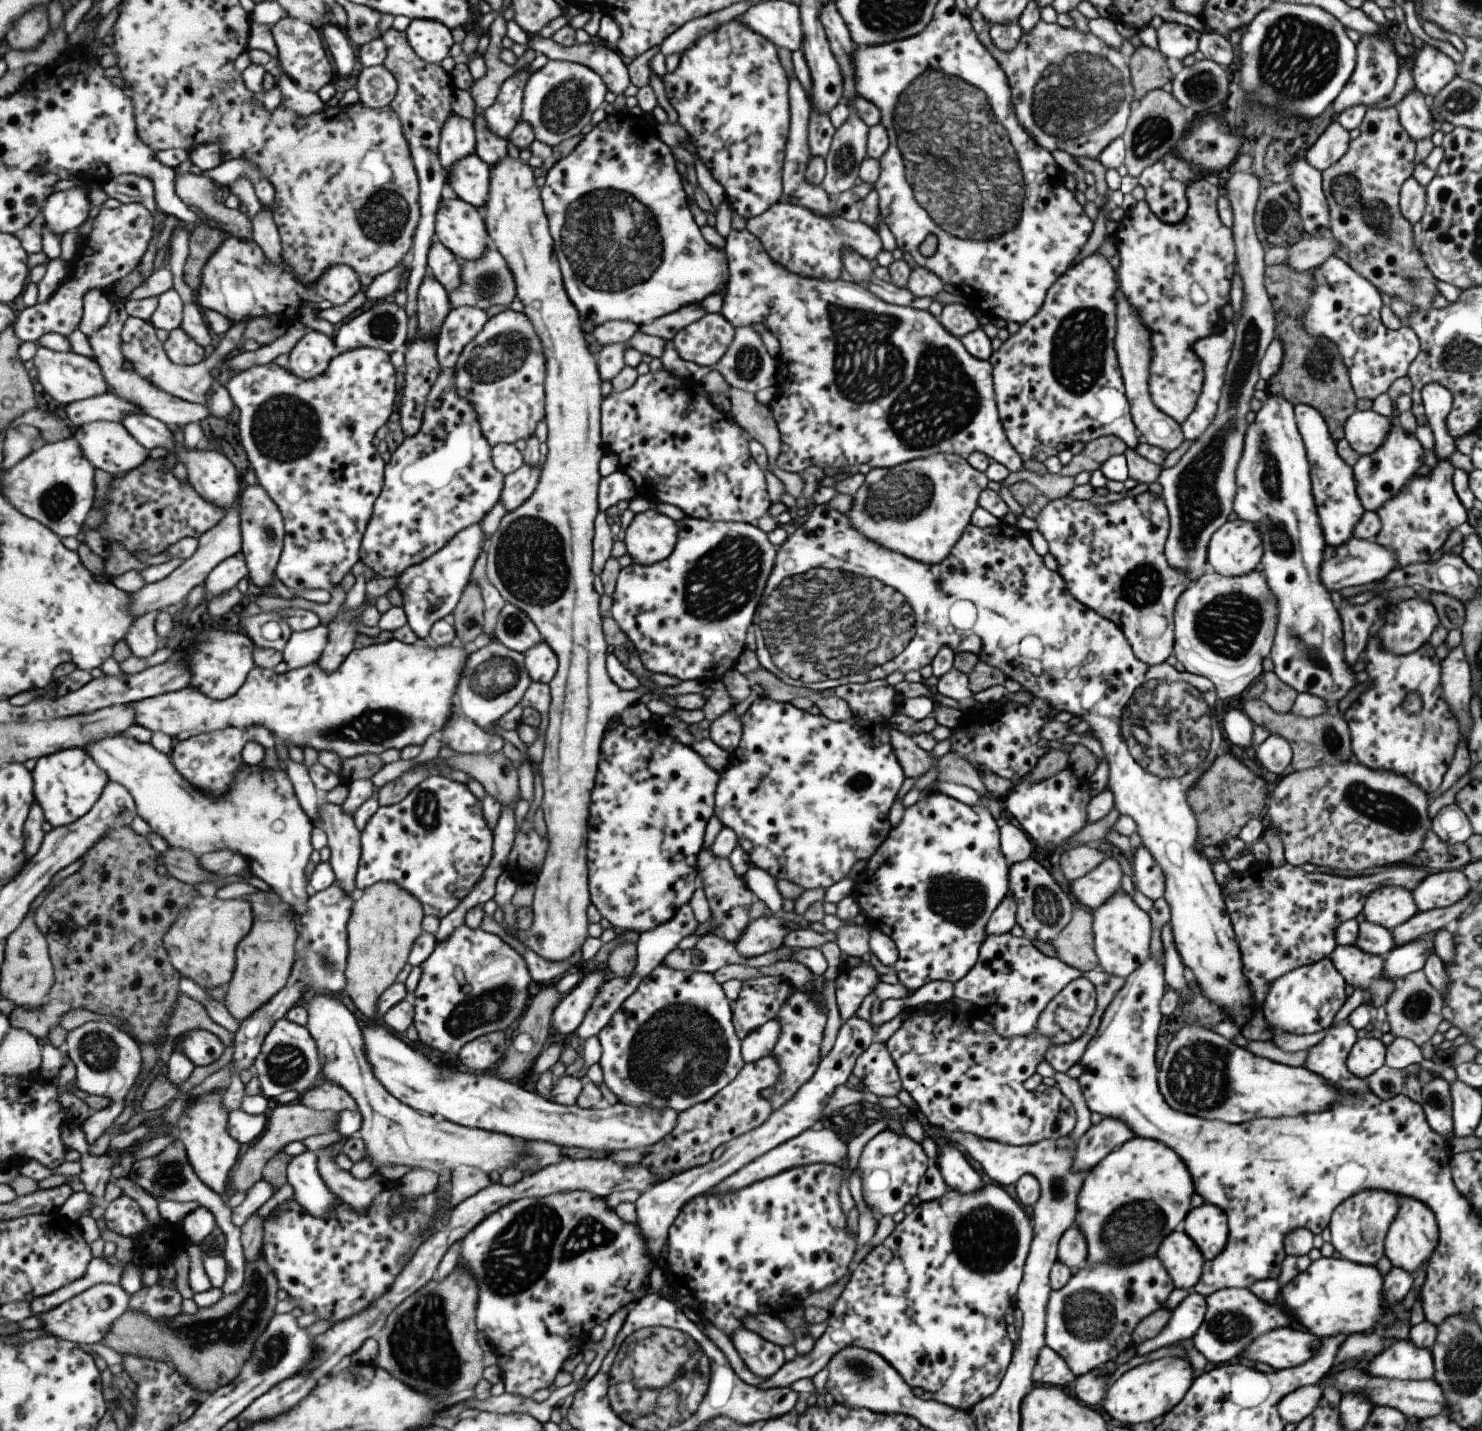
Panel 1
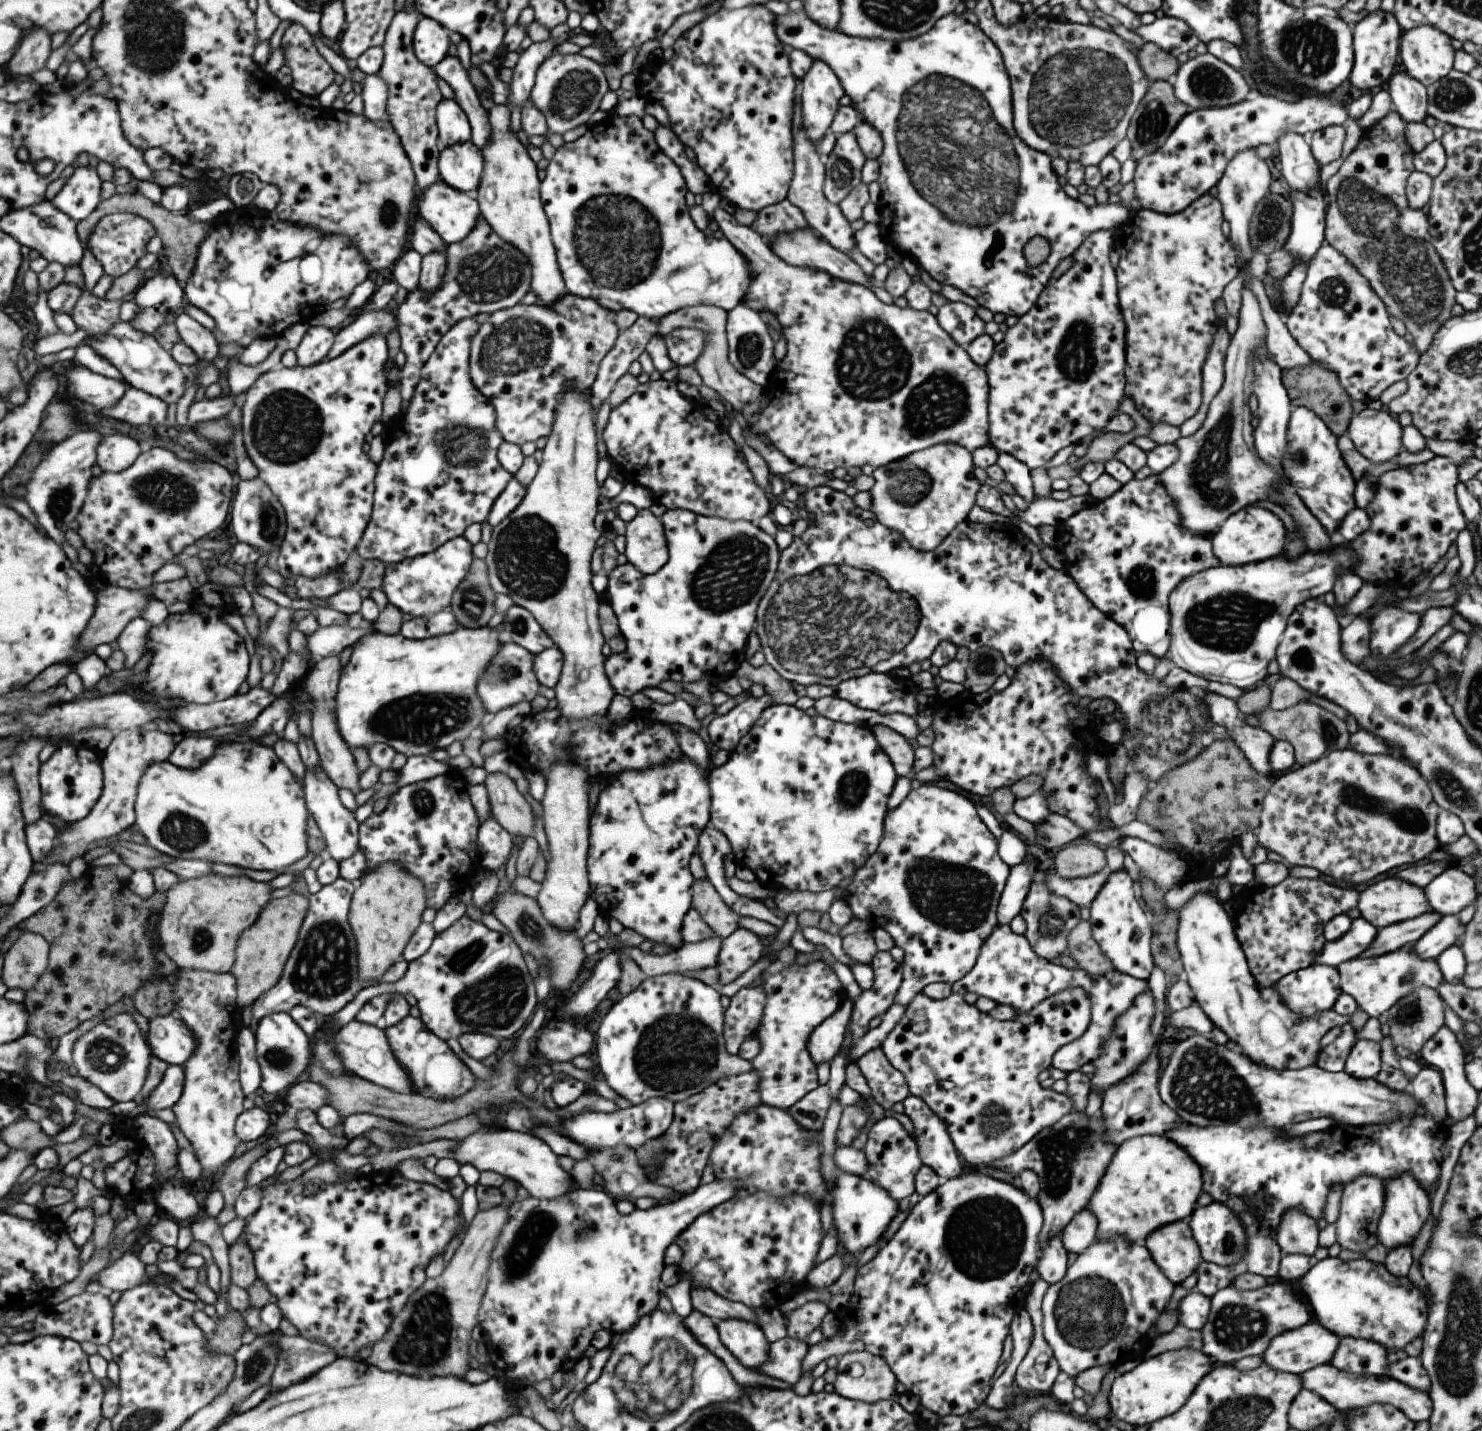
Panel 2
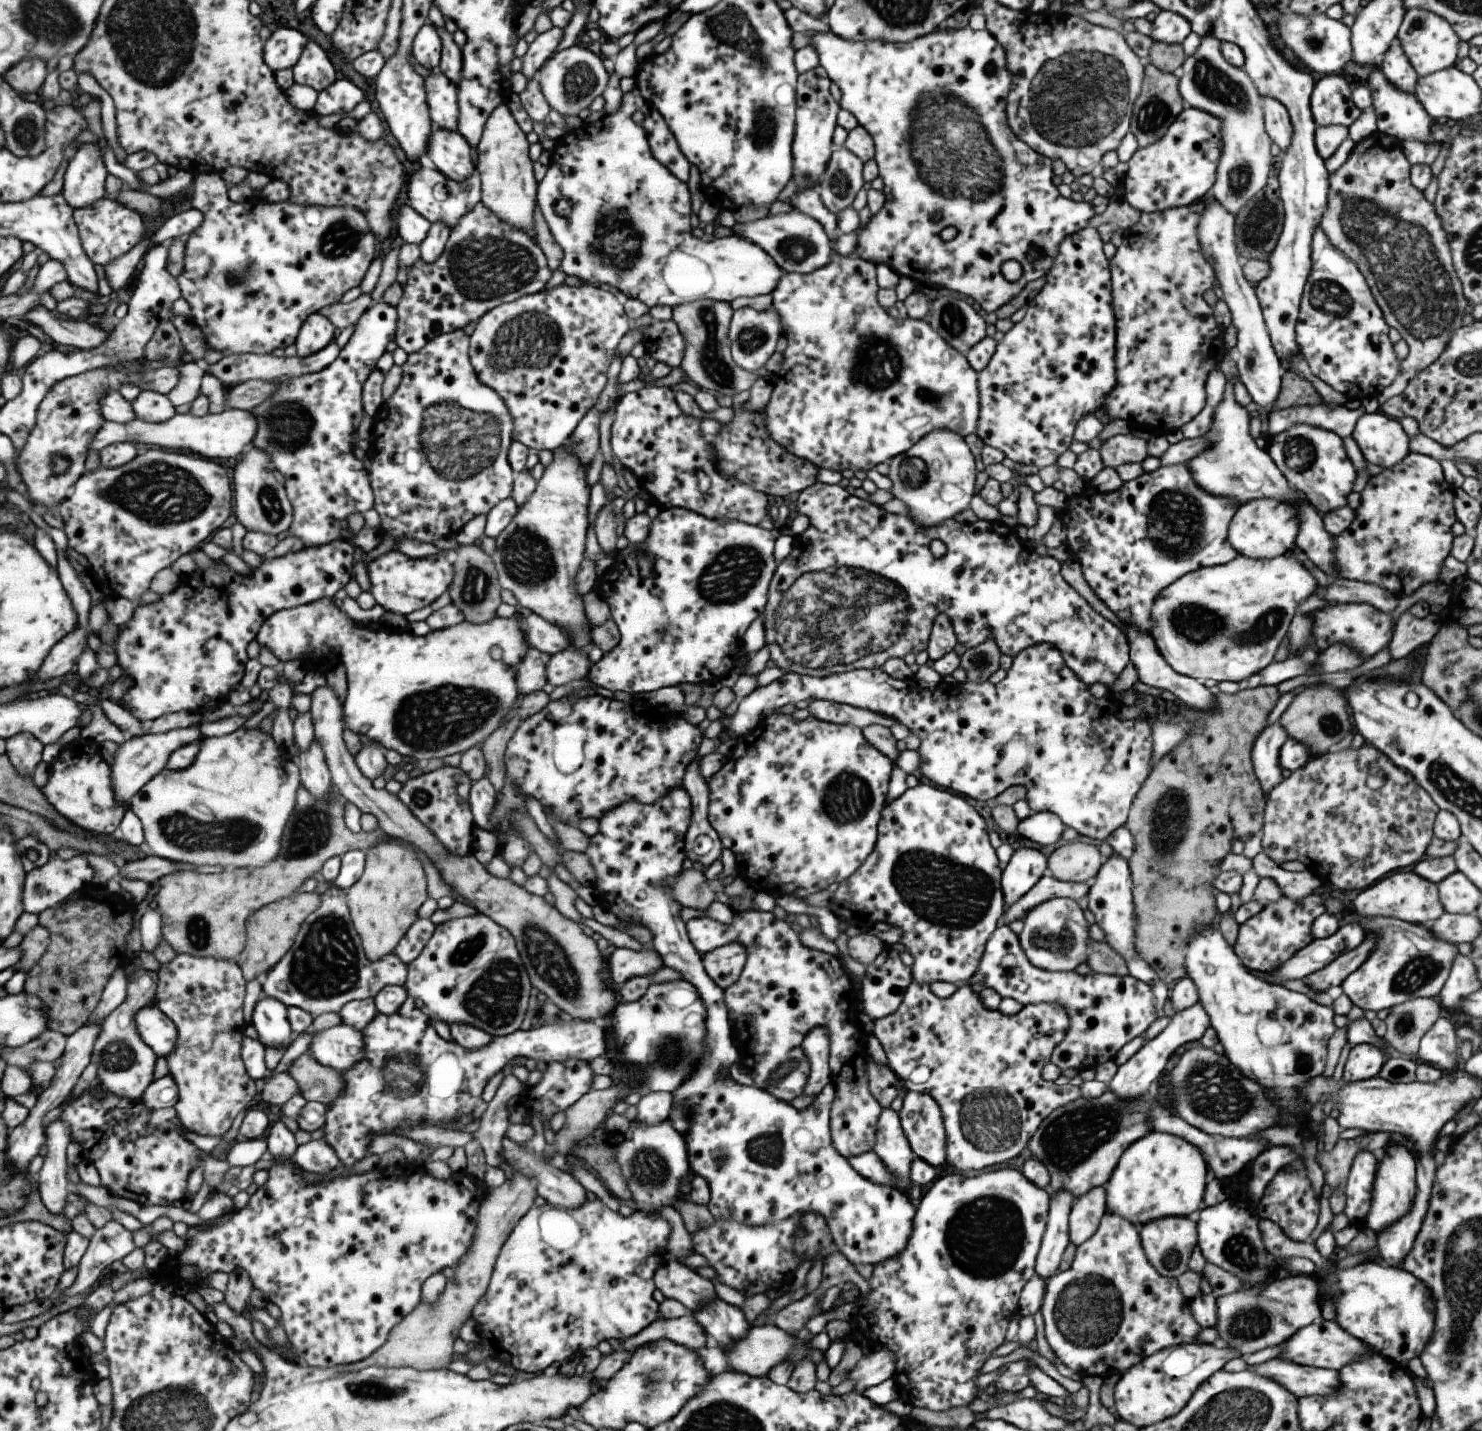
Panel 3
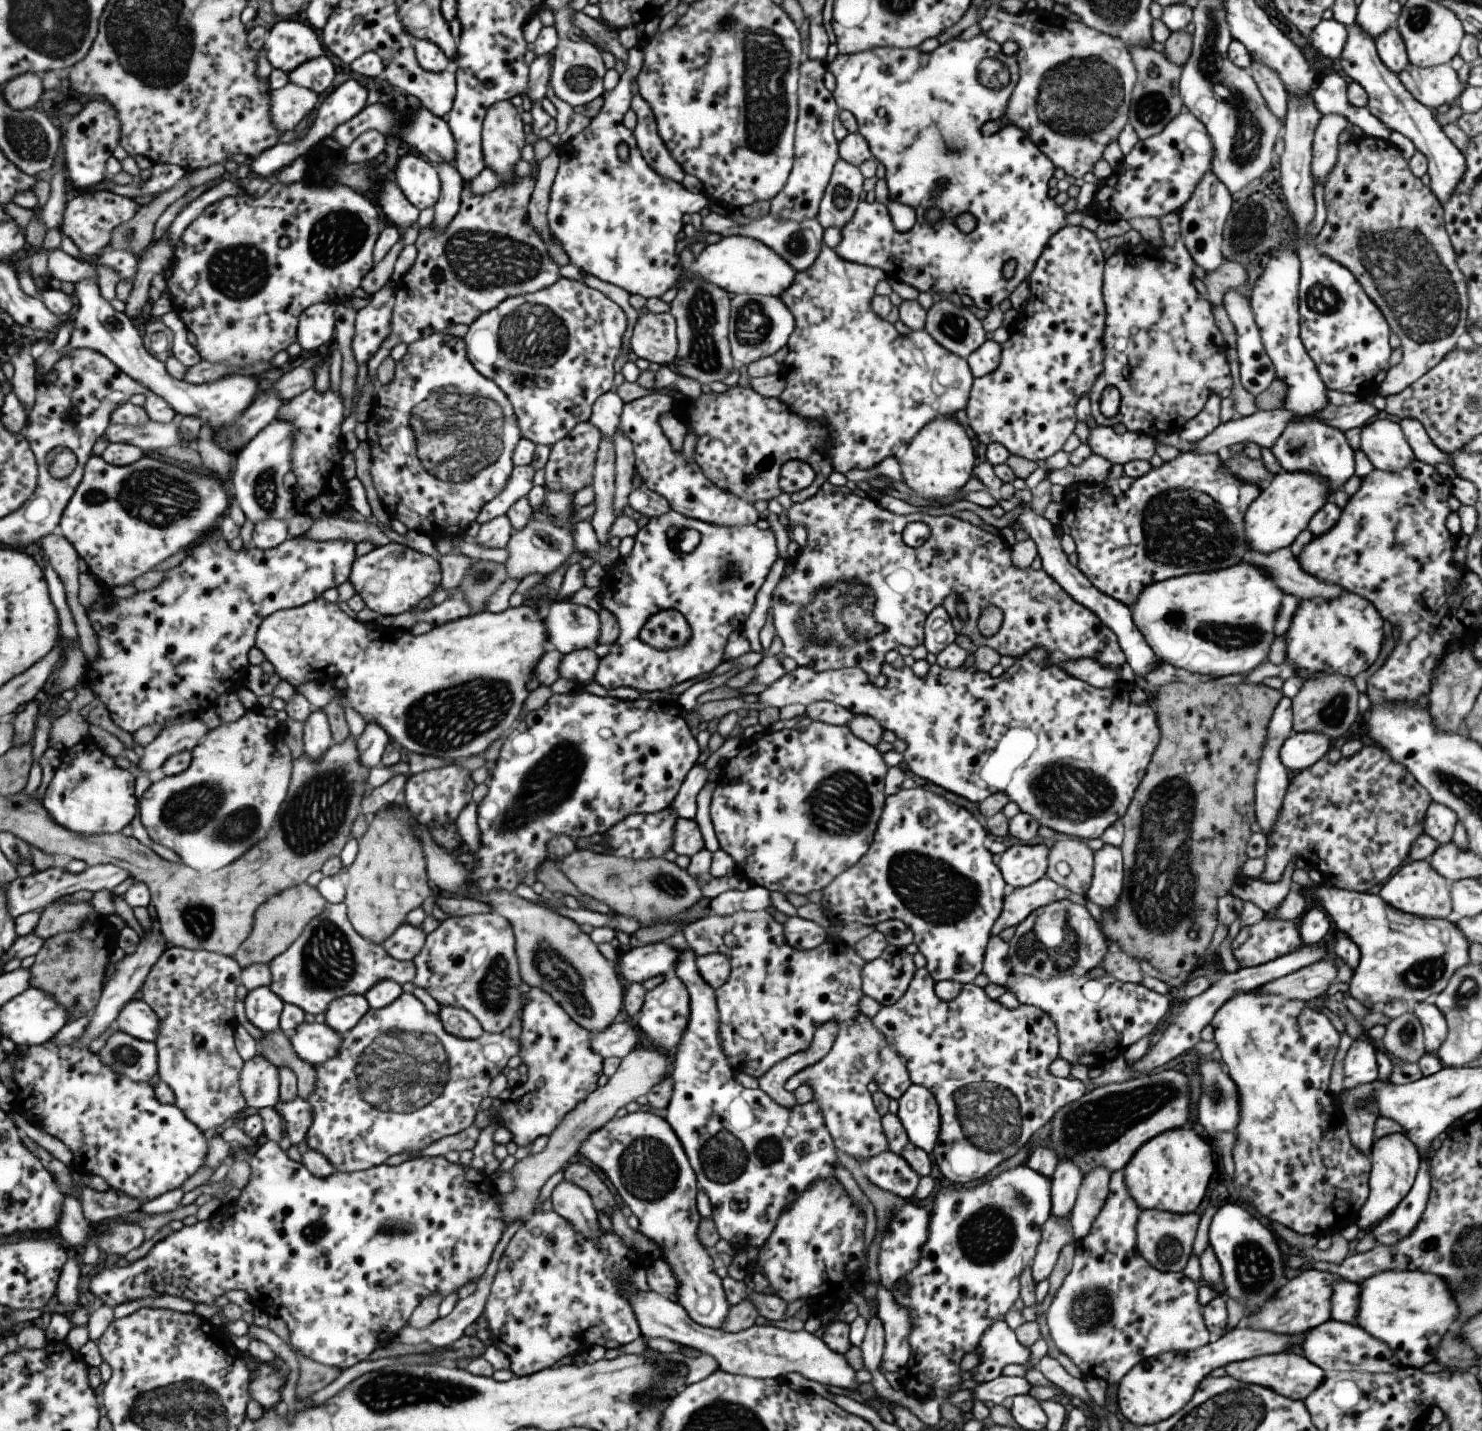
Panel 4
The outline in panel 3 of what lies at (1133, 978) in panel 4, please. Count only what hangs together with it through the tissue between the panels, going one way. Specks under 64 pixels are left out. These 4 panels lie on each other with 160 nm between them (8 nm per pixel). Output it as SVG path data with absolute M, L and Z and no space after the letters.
M1087 942L1087 958L1085 964L1095 974L1123 976L1128 975L1123 958L1113 952L1104 942Z

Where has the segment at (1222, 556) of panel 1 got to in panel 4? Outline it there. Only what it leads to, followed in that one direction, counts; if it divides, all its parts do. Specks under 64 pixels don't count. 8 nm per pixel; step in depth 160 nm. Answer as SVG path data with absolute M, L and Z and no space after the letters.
M1280 471L1273 475L1269 486L1243 512L1243 536L1248 550L1261 554L1272 554L1275 550L1289 547L1296 536L1307 529L1309 520L1329 499L1327 482L1317 474Z

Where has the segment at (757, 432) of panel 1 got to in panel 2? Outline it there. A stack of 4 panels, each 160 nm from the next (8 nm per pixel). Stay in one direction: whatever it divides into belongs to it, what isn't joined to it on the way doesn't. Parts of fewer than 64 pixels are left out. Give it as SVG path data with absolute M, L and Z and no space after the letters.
M696 305L689 308L684 308L671 312L657 322L656 334L659 336L666 336L675 328L695 328L701 330L705 334L705 346L701 350L701 354L697 356L693 369L697 371L702 384L711 388L718 395L720 400L725 400L729 403L733 410L741 412L741 408L749 402L753 402L755 398L759 397L763 388L757 384L751 383L745 376L733 370L727 360L727 342L725 336L725 322L727 319L727 312L721 308L712 305Z

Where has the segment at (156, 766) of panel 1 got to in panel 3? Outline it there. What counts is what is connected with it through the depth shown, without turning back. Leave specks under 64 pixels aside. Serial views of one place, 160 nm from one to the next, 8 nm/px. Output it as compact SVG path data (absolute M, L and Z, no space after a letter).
M240 728L229 735L206 738L203 737L200 742L201 752L195 764L186 770L163 770L161 774L155 776L145 787L138 793L133 802L131 802L130 810L133 810L143 824L145 840L149 845L147 849L160 858L165 858L179 863L189 863L195 866L221 866L223 868L249 868L267 866L269 862L276 861L281 856L284 849L285 826L287 820L291 816L291 812L295 810L295 802L297 802L297 790L302 786L302 778L300 774L300 766L297 759L290 758L279 750L279 746L275 744L273 736L263 734L263 730L255 728Z

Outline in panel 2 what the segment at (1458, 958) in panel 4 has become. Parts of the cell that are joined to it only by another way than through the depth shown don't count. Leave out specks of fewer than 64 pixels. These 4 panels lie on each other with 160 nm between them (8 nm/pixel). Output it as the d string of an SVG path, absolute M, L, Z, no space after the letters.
M1410 946L1383 955L1345 960L1336 967L1336 970L1342 993L1351 996L1357 1007L1368 1017L1373 1018L1377 1018L1382 1012L1387 1011L1411 990L1417 990L1417 986L1427 986L1431 990L1437 991L1437 986L1442 980L1435 959L1421 960L1419 956L1415 956L1415 952L1411 950Z

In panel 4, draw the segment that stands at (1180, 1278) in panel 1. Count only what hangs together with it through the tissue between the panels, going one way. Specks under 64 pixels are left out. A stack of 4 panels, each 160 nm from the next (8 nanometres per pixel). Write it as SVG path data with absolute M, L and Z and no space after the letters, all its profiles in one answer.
M1142 1210L1135 1224L1138 1254L1156 1270L1163 1273L1182 1272L1192 1253L1192 1243L1198 1226L1194 1213L1175 1214L1159 1210Z

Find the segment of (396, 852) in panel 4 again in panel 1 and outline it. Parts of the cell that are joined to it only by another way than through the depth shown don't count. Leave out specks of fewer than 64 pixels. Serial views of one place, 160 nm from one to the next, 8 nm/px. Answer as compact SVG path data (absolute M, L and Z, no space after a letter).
M379 882L359 892L355 898L348 924L349 956L345 972L348 986L345 997L367 1018L377 1022L381 998L397 983L397 976L409 964L413 946L424 934L421 924L425 916L420 900L395 882Z

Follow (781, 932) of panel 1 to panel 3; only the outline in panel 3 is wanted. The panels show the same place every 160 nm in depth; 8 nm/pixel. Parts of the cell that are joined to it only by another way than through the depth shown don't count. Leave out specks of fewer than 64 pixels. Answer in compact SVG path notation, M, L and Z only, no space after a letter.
M731 942L701 954L704 972L719 989L733 985L742 971L747 952L741 944Z

